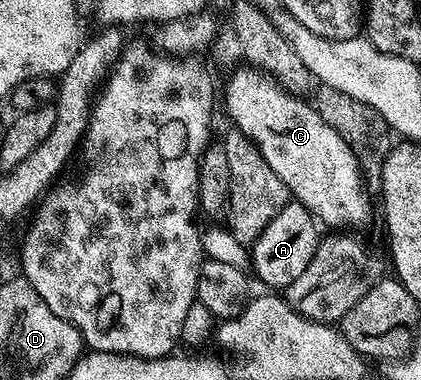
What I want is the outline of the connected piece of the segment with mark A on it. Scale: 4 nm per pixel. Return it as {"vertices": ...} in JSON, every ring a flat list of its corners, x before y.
{"vertices":[[290,201,279,210,258,239,251,244,252,274,257,274,269,289,276,288,273,287,276,283,287,285,295,281,295,277,299,277,299,273,303,273,303,269,307,269,307,265,311,265,315,257,315,249,319,242,317,227,319,228,318,220,314,219,313,214,302,203]]}

